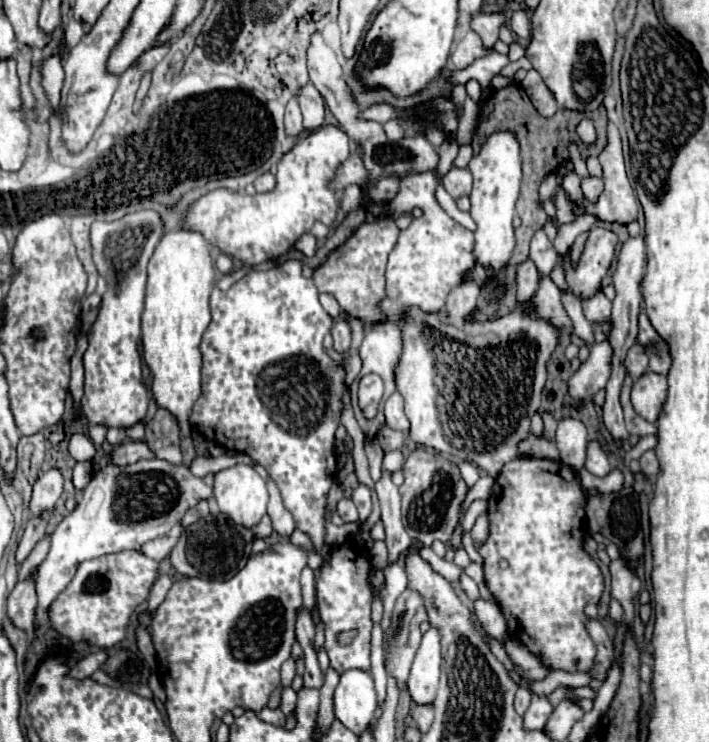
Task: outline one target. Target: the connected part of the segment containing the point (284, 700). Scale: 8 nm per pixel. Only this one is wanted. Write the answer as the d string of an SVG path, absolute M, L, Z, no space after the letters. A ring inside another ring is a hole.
M283 688L281 692L281 706L285 714L291 714L295 710L295 690L293 688Z

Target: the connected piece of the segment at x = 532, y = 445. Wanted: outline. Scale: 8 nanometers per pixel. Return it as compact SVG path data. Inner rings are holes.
M529 432L529 436L527 436L525 440L521 440L521 442L517 444L517 448L519 448L523 454L531 454L531 456L537 456L537 458L559 460L557 446L553 446L553 442L547 440L545 436L535 436L533 432Z

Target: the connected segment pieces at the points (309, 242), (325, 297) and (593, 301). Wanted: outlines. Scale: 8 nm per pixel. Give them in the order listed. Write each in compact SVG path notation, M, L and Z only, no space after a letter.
M311 234L301 236L301 238L297 240L295 248L297 248L299 252L303 252L305 256L313 256L313 254L315 254L315 236L311 236Z
M321 294L319 300L321 300L321 306L323 306L323 308L333 316L333 318L337 318L337 316L341 314L341 308L339 308L337 300L335 300L331 294Z
M597 292L593 298L583 300L583 312L589 322L593 322L593 324L603 322L611 314L611 302L603 296L603 292Z

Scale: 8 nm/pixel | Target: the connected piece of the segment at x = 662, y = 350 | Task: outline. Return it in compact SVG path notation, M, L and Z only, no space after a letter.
M641 310L641 330L639 330L639 342L645 346L649 354L649 370L667 376L671 368L671 354L667 342L655 332L651 326L645 310Z

